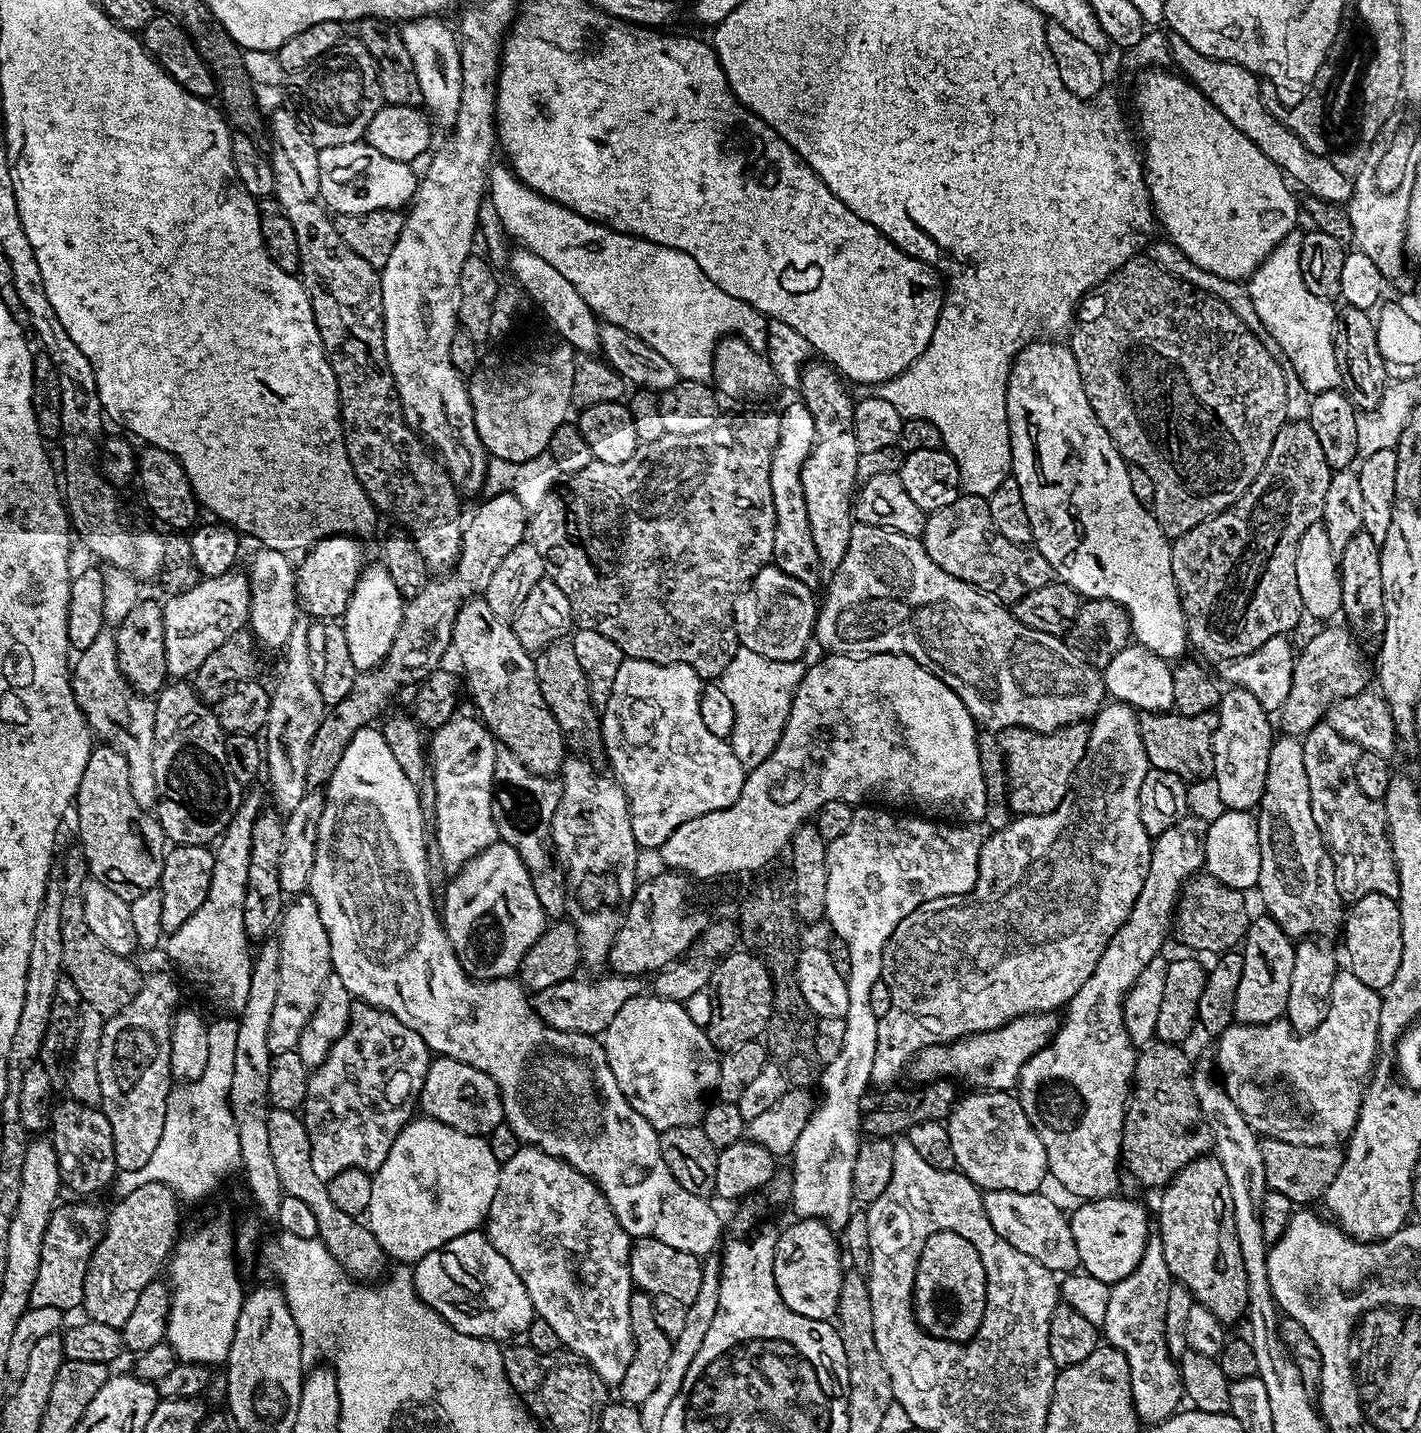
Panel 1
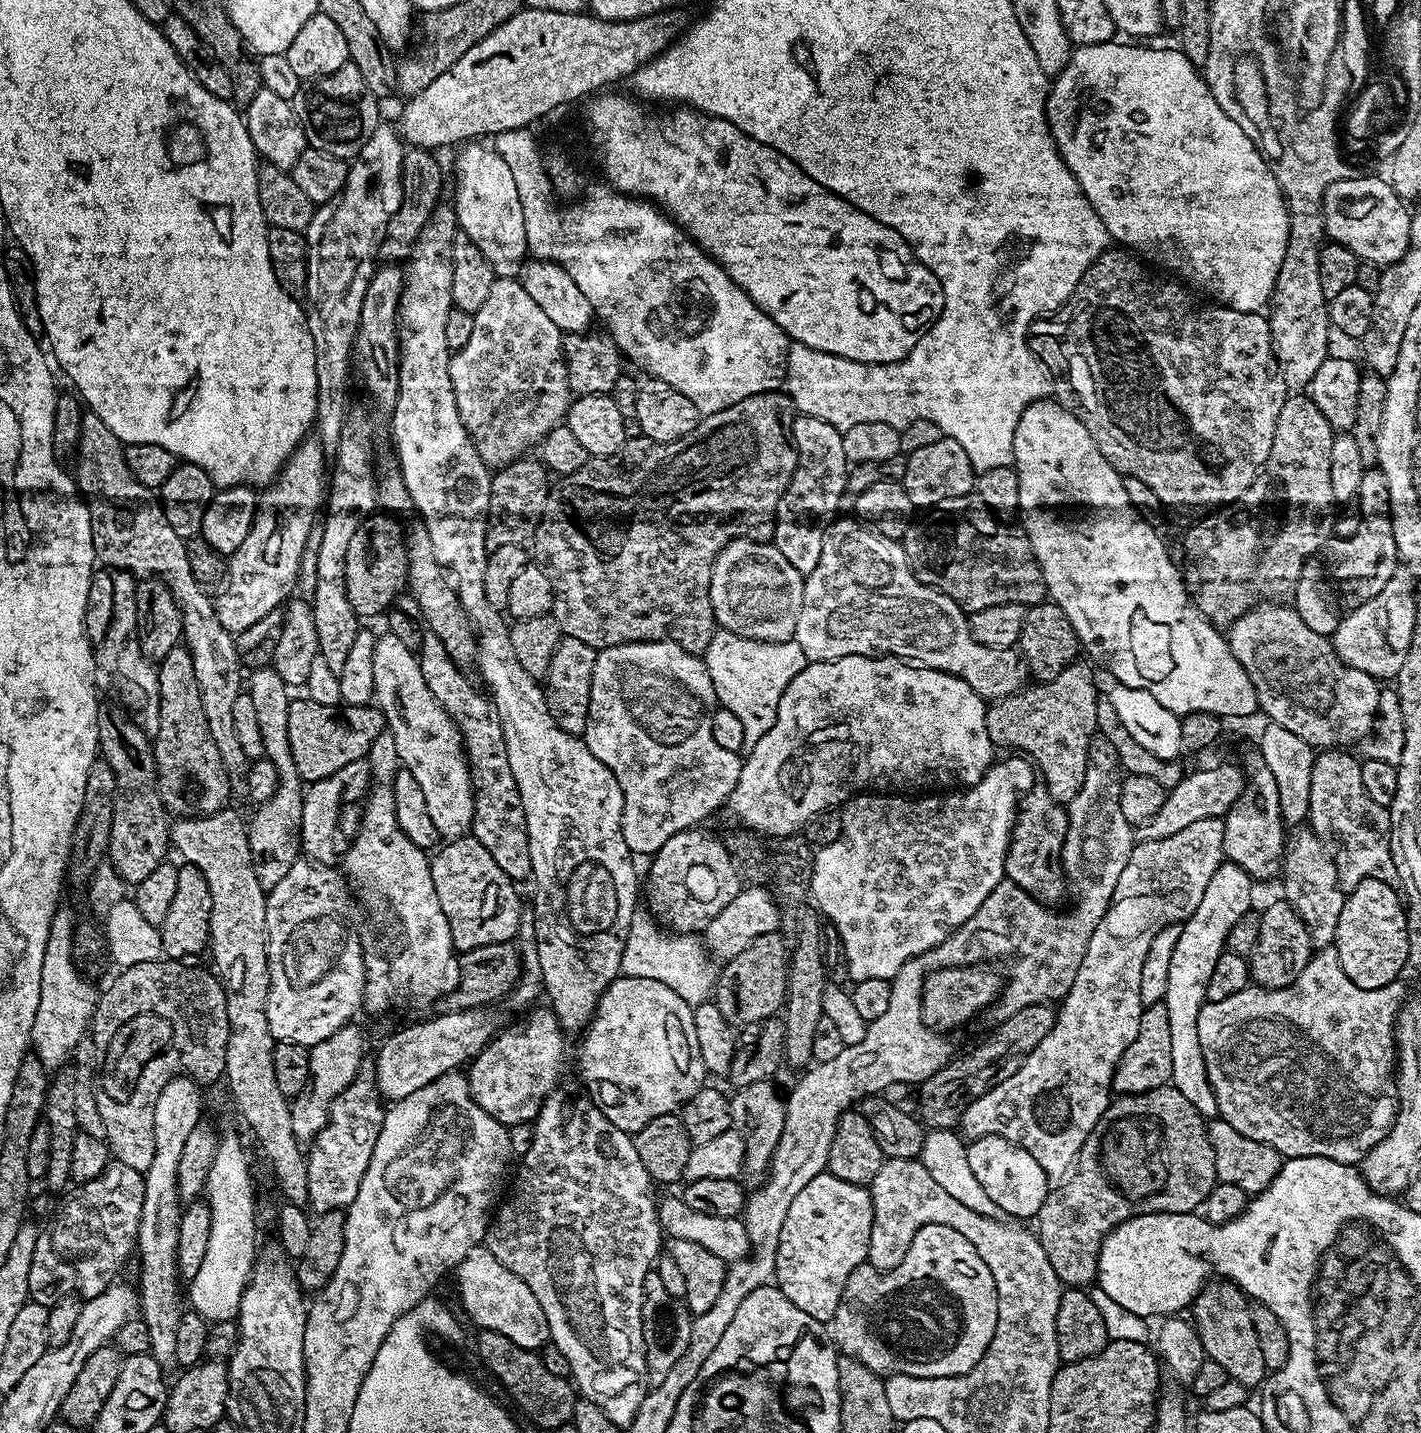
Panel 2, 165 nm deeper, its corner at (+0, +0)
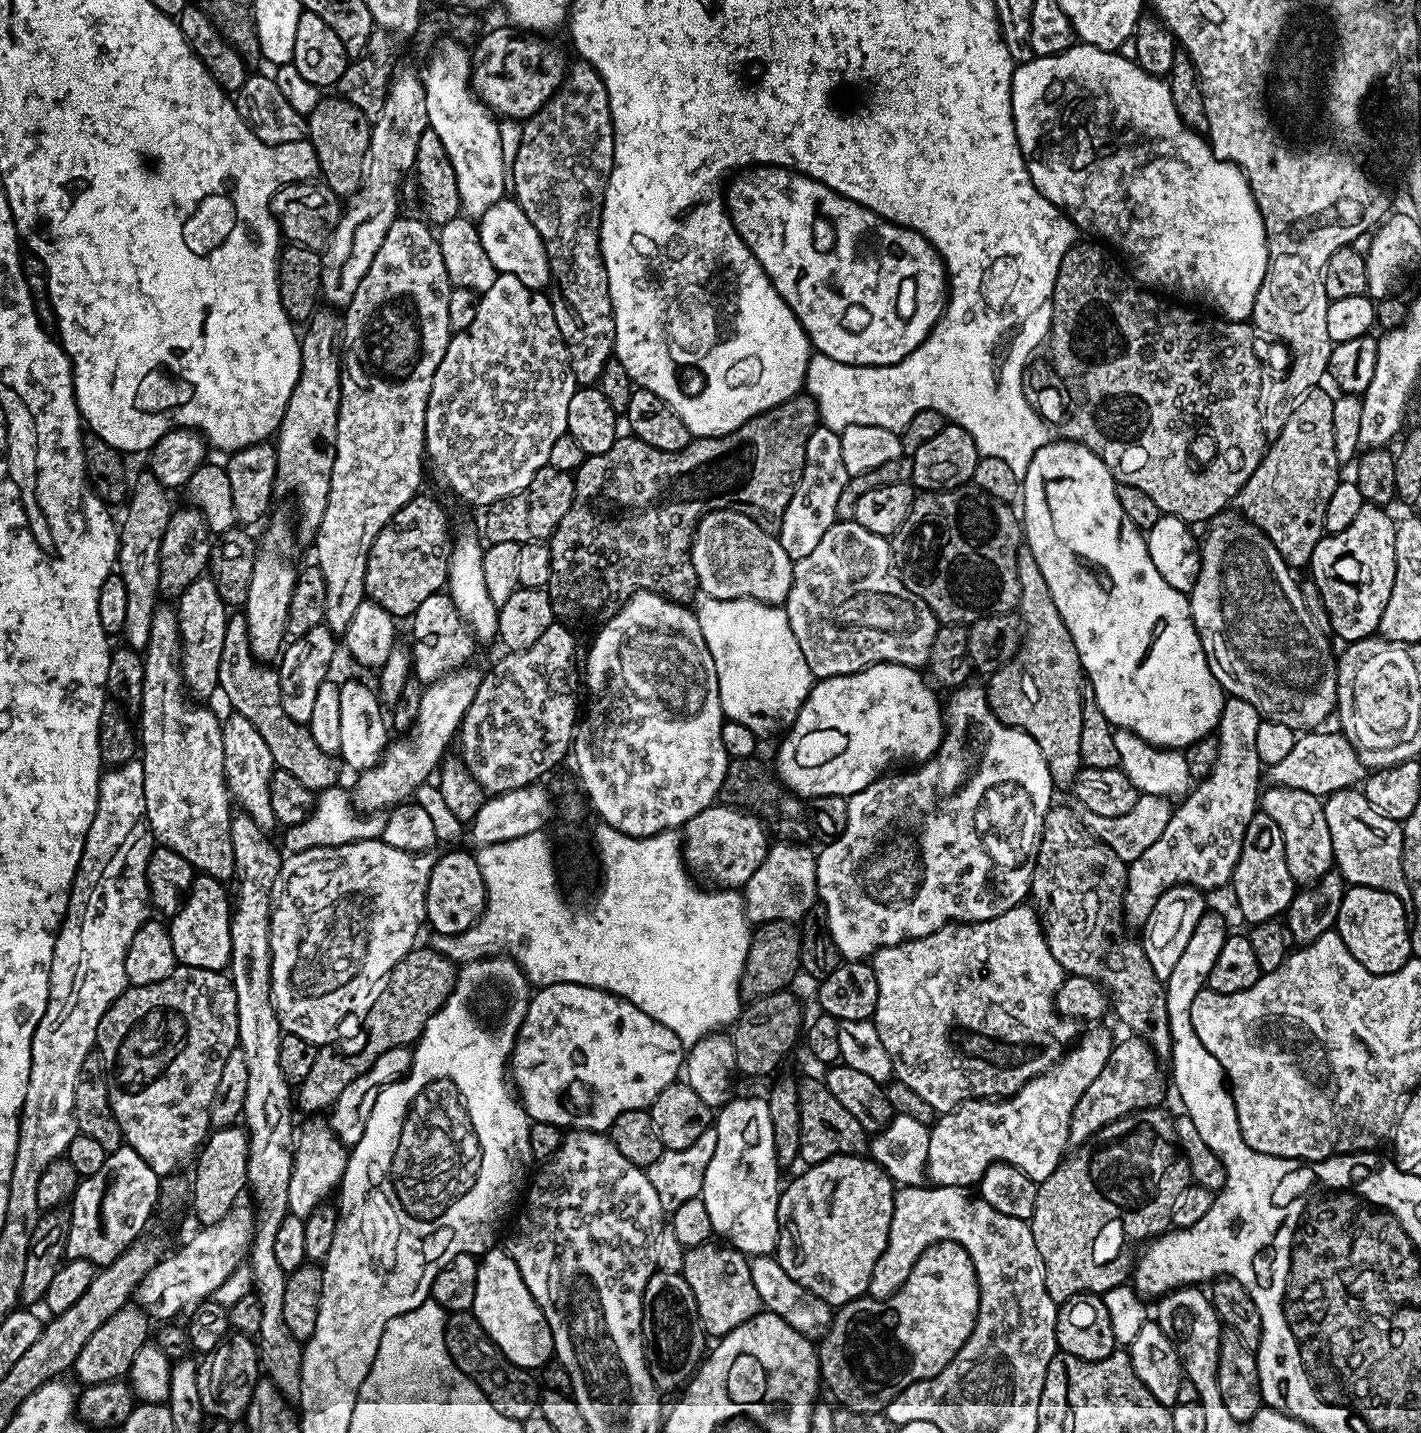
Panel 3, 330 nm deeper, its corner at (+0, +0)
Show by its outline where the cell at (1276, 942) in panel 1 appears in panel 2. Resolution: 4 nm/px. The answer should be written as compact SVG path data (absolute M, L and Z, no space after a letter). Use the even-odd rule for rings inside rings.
M1287 902L1272 904L1260 916L1260 929L1256 932L1256 941L1252 944L1252 953L1247 953L1248 975L1261 988L1285 988L1293 984L1298 978L1298 974L1308 961L1312 959L1314 949L1307 926L1295 909Z

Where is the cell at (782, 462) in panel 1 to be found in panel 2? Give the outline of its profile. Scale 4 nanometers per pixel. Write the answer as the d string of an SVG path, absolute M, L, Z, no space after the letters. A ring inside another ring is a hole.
M797 415L790 435L796 447L796 469L778 502L774 546L794 570L807 574L822 558L824 532L840 512L840 499L850 465L846 449L842 447L843 432L822 418Z

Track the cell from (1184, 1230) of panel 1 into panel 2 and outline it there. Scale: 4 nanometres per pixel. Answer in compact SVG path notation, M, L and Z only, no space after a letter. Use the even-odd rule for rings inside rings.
M1208 1282L1199 1289L1190 1305L1190 1316L1200 1335L1205 1357L1218 1362L1226 1370L1228 1379L1237 1380L1252 1390L1255 1384L1256 1387L1263 1385L1266 1379L1262 1346L1258 1346L1258 1334L1252 1321L1253 1305L1238 1284L1220 1283L1224 1284Z

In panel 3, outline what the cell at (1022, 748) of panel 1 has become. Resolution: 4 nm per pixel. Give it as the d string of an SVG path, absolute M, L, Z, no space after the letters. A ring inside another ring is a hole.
M1021 551L1018 560L1020 574L1020 602L1018 615L1022 621L1022 632L1028 635L1024 649L1009 664L1001 663L996 672L987 677L988 704L990 711L1002 724L1010 728L1021 728L1042 750L1050 766L1053 785L1071 785L1082 767L1080 743L1086 703L1080 693L1082 669L1080 655L1050 598L1050 586L1038 570L1038 562L1032 553Z

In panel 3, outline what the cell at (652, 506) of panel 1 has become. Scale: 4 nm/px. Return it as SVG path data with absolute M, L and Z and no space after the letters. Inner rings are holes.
M802 394L793 395L786 402L782 402L777 408L771 408L768 412L758 414L750 418L738 430L727 432L724 436L705 436L693 439L691 444L687 444L681 452L667 452L658 450L646 442L637 440L631 434L621 435L606 450L606 454L589 456L585 458L580 468L574 473L576 481L576 493L572 499L570 510L562 518L559 526L553 530L550 537L550 547L552 549L552 582L550 585L550 595L552 598L552 611L561 621L571 622L570 620L580 620L584 616L584 607L587 604L608 604L612 600L612 592L604 588L607 584L617 584L620 588L625 588L625 593L631 594L637 590L647 590L658 592L661 596L667 596L677 602L687 601L687 596L691 597L697 591L696 575L692 565L692 534L696 530L696 525L705 512L710 512L714 508L734 508L737 512L746 514L762 530L776 534L780 531L780 523L786 514L786 506L790 506L790 498L798 486L800 476L804 472L804 459L806 458L806 446L810 434L821 423L819 410L816 408L815 399L812 395Z

